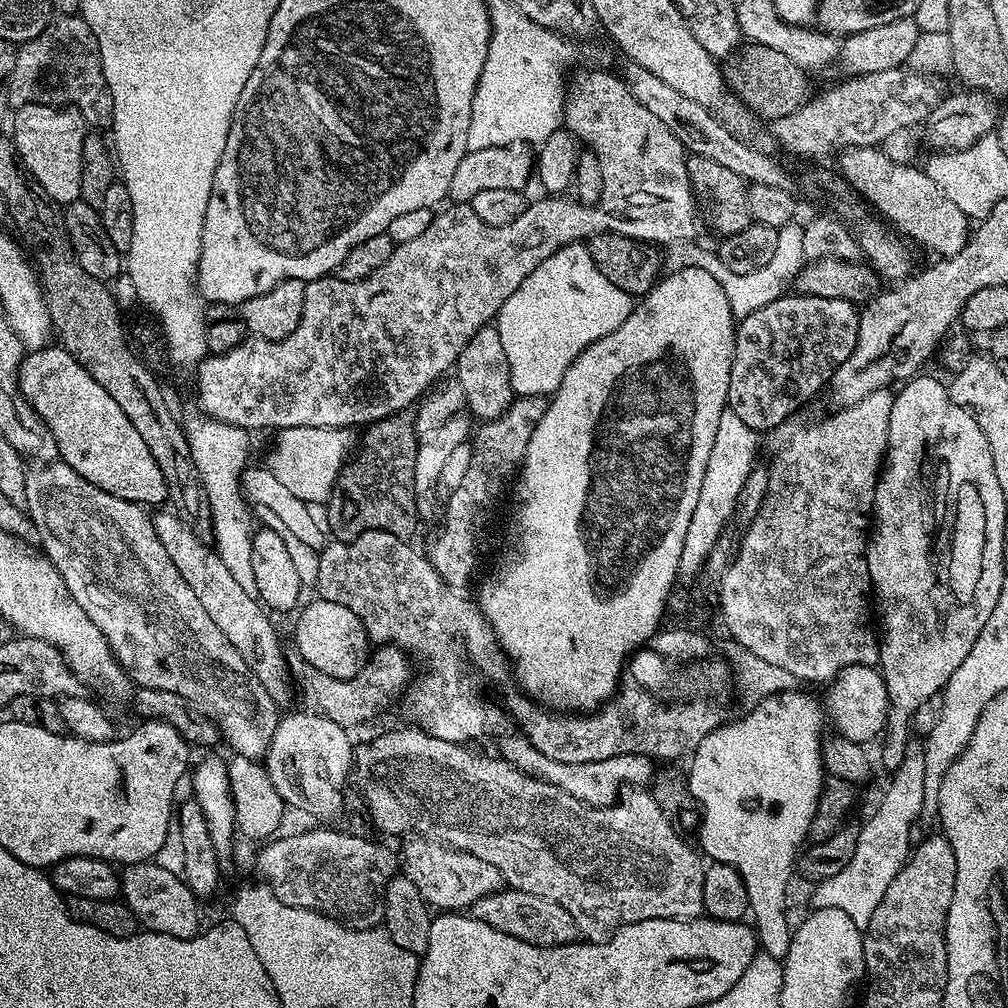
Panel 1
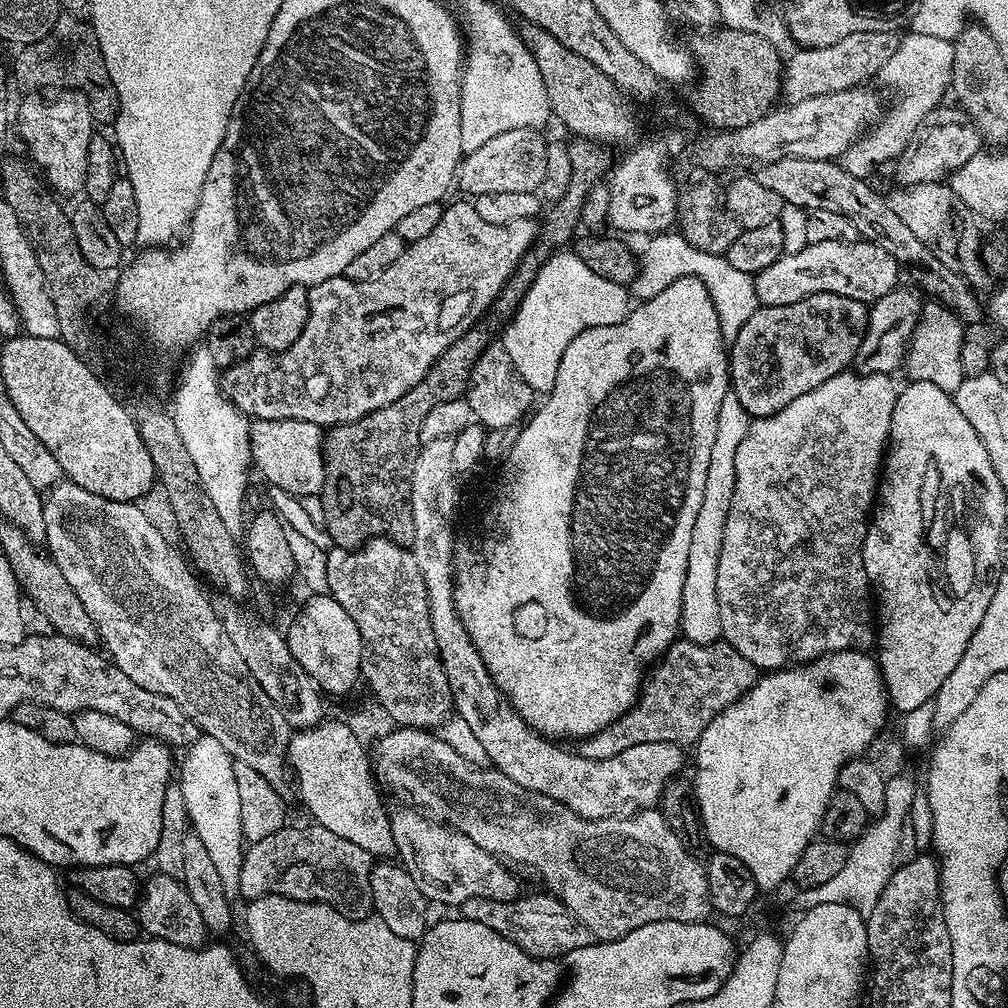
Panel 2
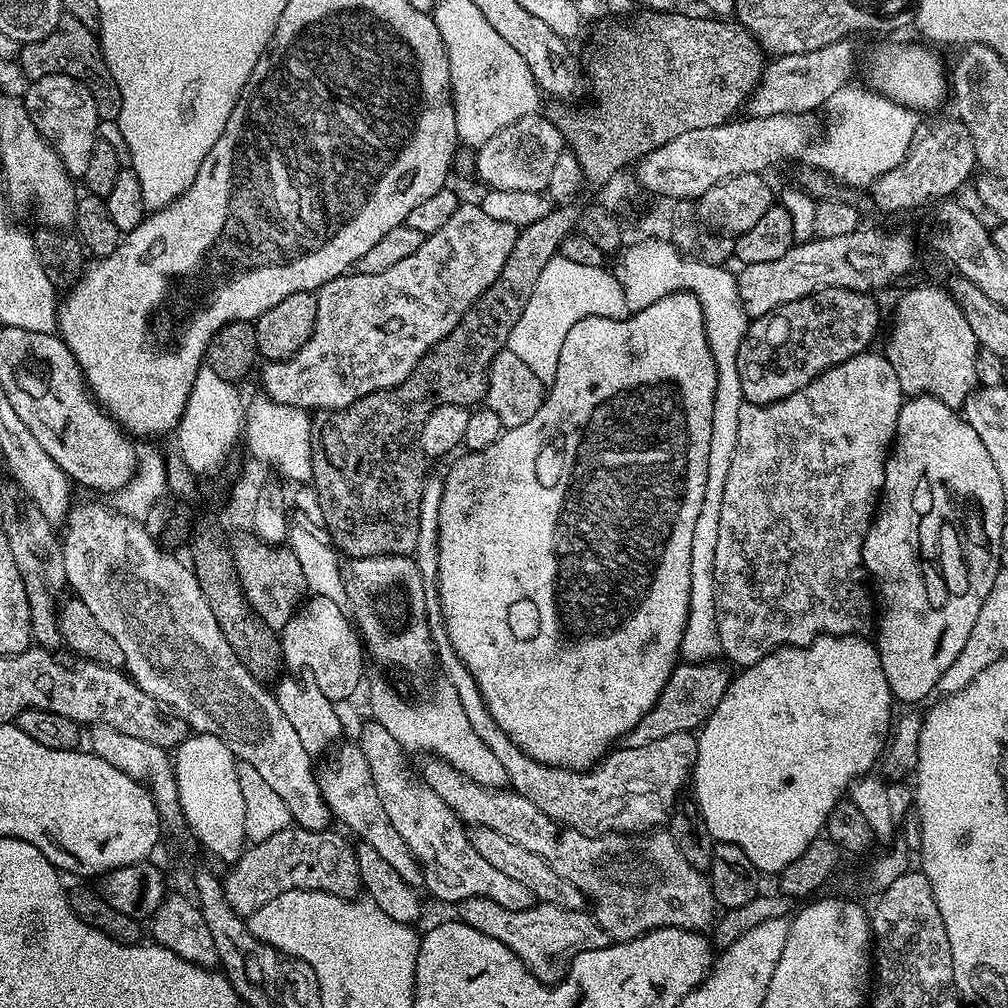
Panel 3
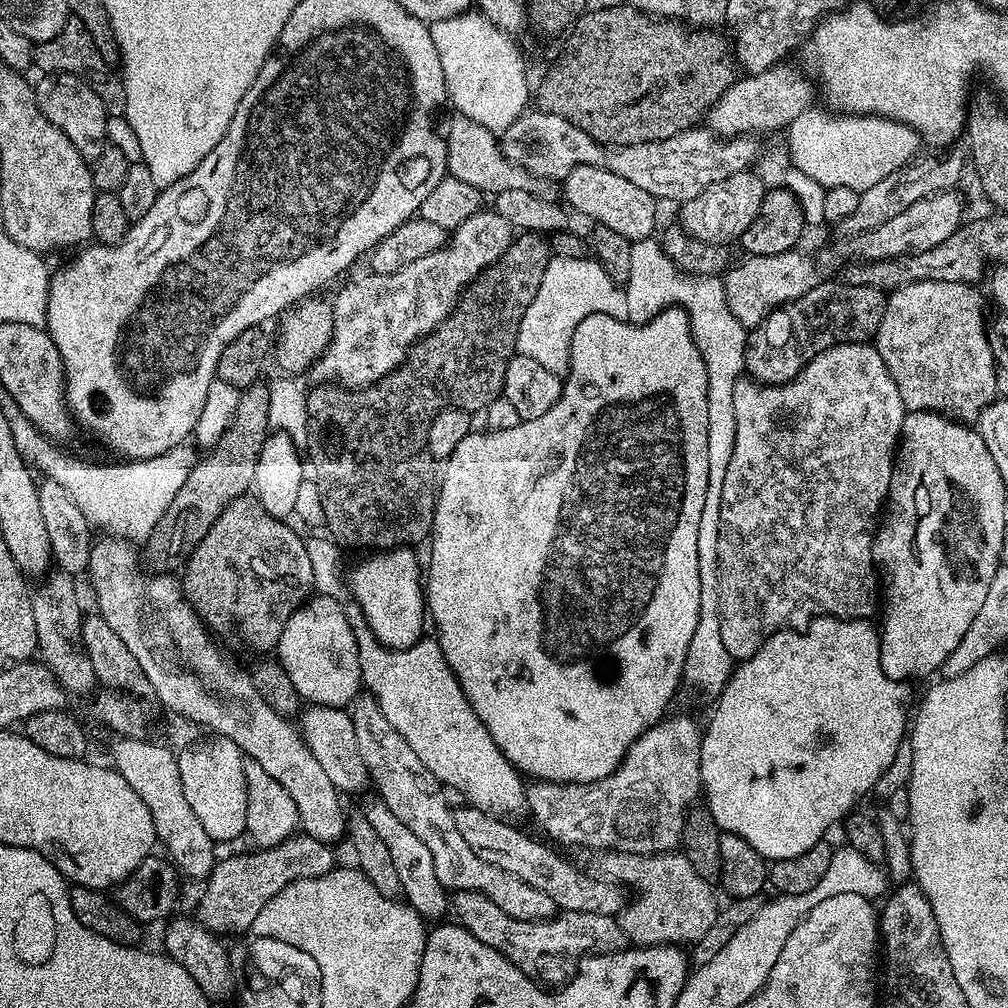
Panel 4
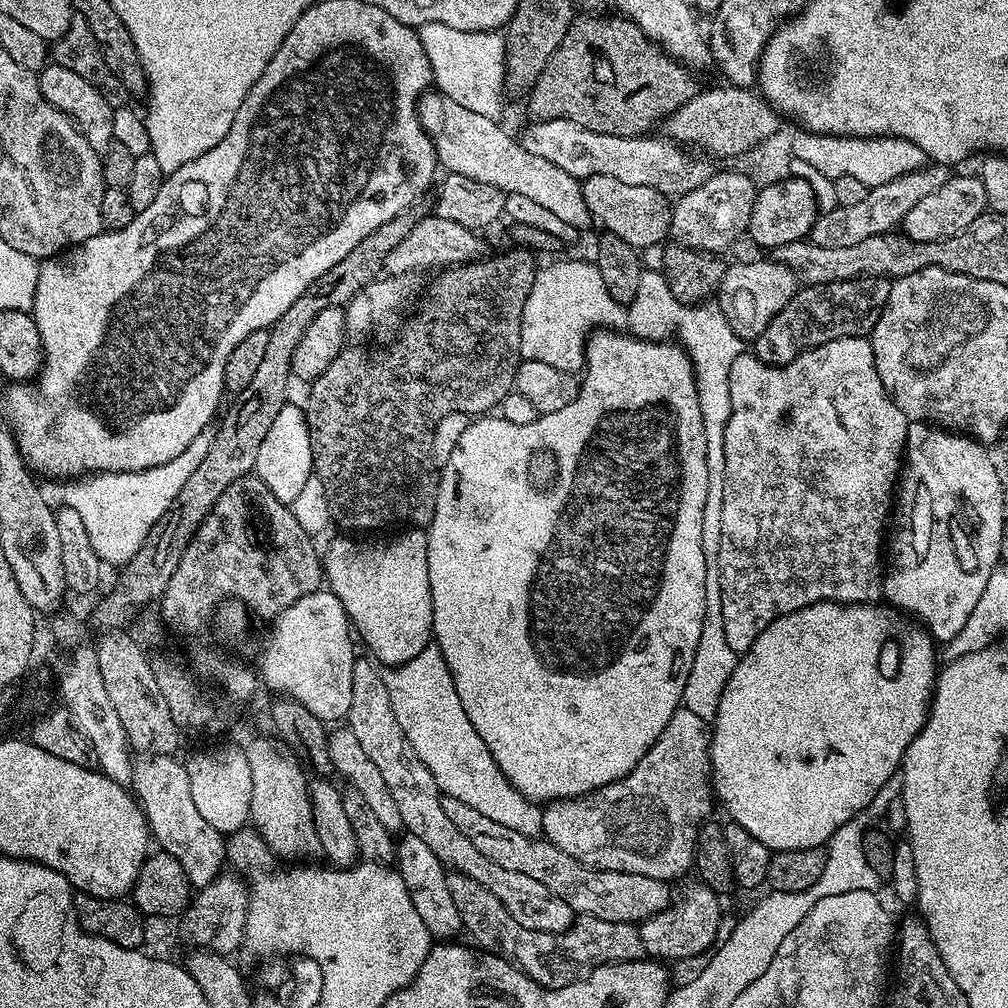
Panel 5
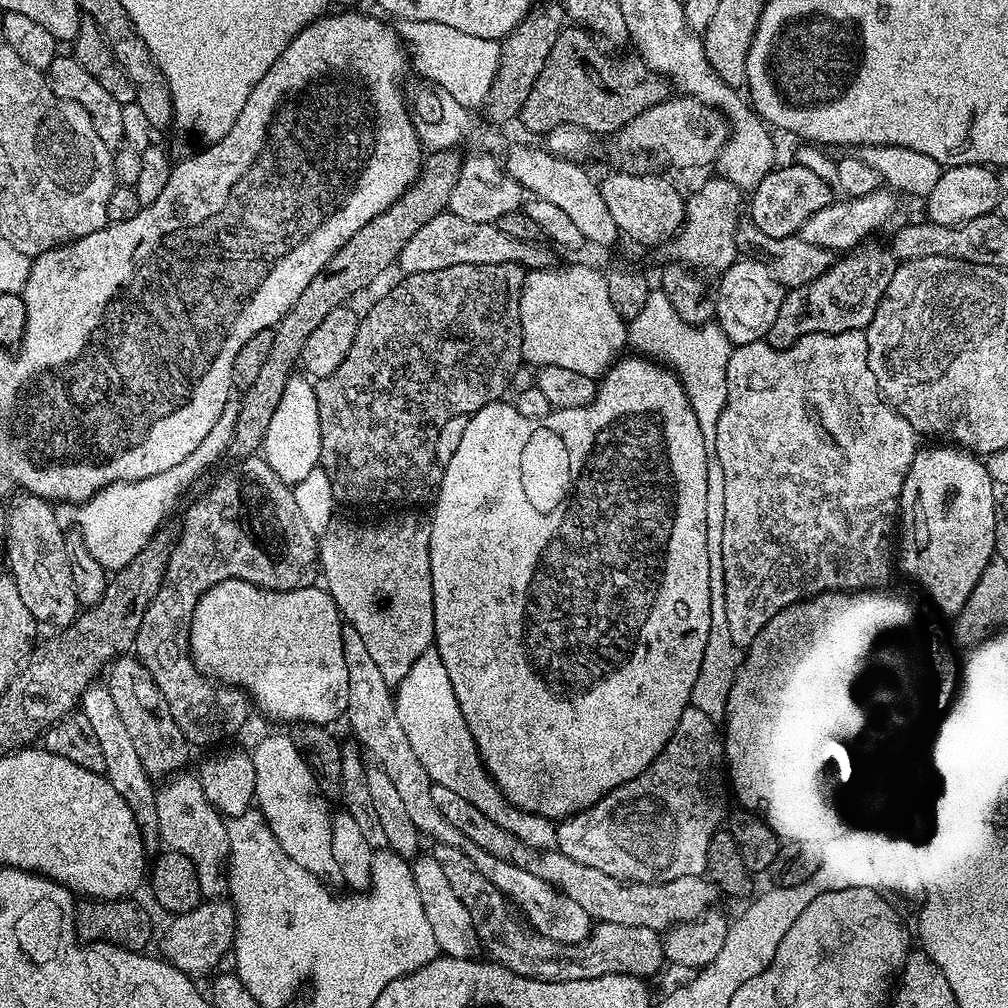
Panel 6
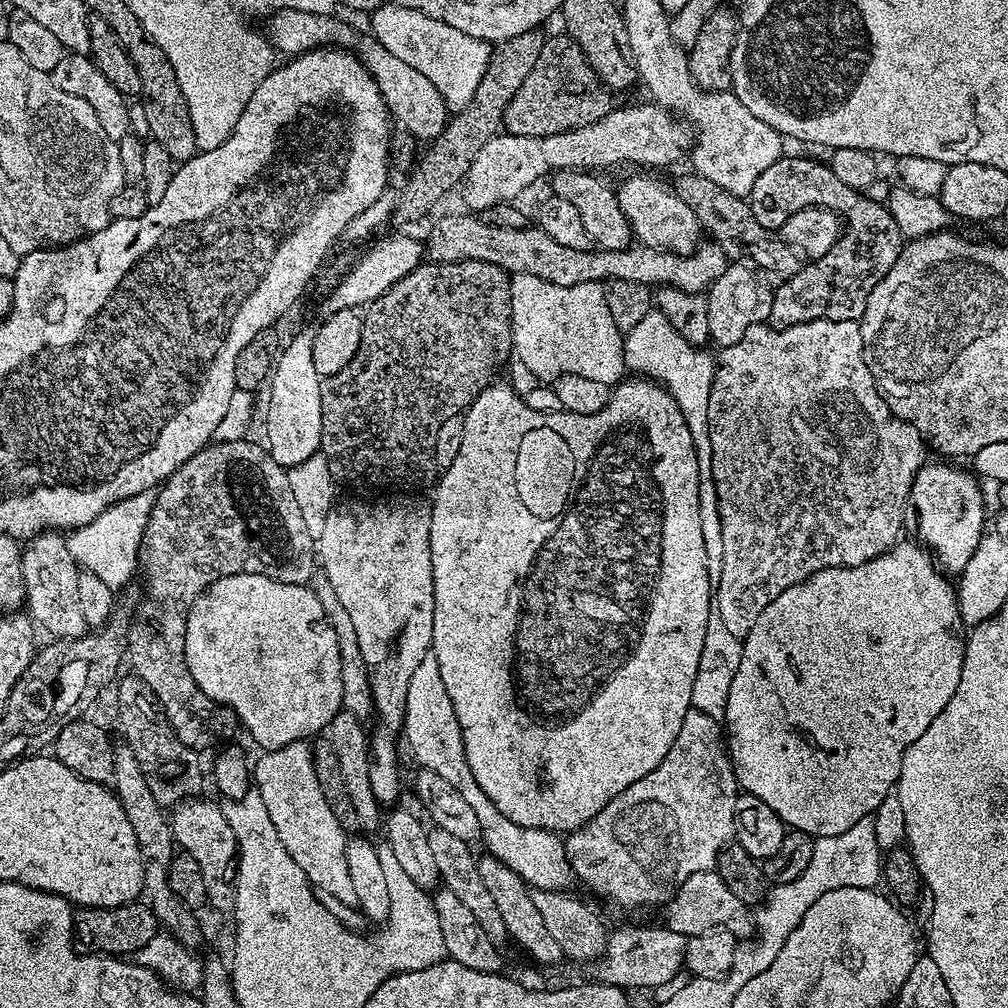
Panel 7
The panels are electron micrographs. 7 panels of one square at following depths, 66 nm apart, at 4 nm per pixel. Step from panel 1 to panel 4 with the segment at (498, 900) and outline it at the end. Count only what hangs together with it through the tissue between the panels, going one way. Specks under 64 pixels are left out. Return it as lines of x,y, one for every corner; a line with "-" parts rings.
474,890
452,892
450,912
451,915
456,915
453,916
455,923
470,930
470,934
474,934
474,938
478,938
478,942
486,942
486,946
494,946
494,950
498,950
510,963
518,966
518,970
522,970
522,974
526,974
535,984
541,986
563,986
568,983
570,979
568,956
576,956
575,958
583,958
589,954
601,956
607,952
620,952
630,944
628,936
622,930
616,916
561,911
550,920
519,920
510,918
510,914
506,914
506,910
494,906
494,902
490,902
490,898
486,898

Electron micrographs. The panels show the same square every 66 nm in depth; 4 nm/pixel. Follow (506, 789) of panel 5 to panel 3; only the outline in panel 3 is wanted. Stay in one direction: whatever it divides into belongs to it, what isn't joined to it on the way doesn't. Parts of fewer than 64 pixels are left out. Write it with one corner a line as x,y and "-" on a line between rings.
376,680
368,688
368,704
372,707
371,719
381,724
409,753
428,752
429,757
442,760
463,776
469,776
487,788
502,788
508,784
508,775
498,762
494,750
478,738
474,726
470,726
470,718
466,718
466,710
458,698
455,689
447,682
429,700
403,700
384,680

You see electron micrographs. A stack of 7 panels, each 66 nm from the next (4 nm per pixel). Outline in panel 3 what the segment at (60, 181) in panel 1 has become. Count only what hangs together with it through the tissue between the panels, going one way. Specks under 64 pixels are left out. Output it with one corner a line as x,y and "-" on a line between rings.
62,74
43,76
31,81
27,86
28,93
23,93
22,99
34,126
60,155
68,173
73,178
84,177
90,154
94,154
94,146
98,139
96,131
102,127
94,94
90,94
90,90
81,80

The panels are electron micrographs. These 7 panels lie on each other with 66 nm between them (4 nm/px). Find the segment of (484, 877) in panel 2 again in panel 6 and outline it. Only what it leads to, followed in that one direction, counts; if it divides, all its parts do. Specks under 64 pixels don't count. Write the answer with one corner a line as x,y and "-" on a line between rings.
347,622
342,623
342,655
346,657
346,683
349,686
346,698
348,707
346,721
348,720
353,734
356,735
355,743
369,757
372,755
376,759
373,761
384,771
386,778
390,778
390,782
394,782
414,826
418,826
418,830
427,839
429,836
436,844
454,846
458,850
462,850
462,854
466,854
466,858
470,858
470,862
478,870
478,874
482,874
482,878
489,880
499,892
504,893
514,908
514,903
516,903
515,911
523,917
527,927
536,935
545,936
554,942
563,944
580,944
588,939
594,927
594,921
591,916
586,914
586,910
582,910
582,906
578,906
578,902
566,898
566,894
562,894
554,886
550,886
550,882
538,878
538,874
530,874
530,870
520,868
510,860
503,860
494,854
482,851
478,846
474,846
474,842
470,842
470,838
466,838
464,834
454,830
454,826
450,826
442,818
442,814
434,806
433,783
426,774
426,766
422,766
422,762
418,762
418,754
414,754
414,750
406,738
406,733
402,730
402,722
398,722
393,691
379,673
378,666
374,666
374,661
362,643
358,630
354,630
354,626

